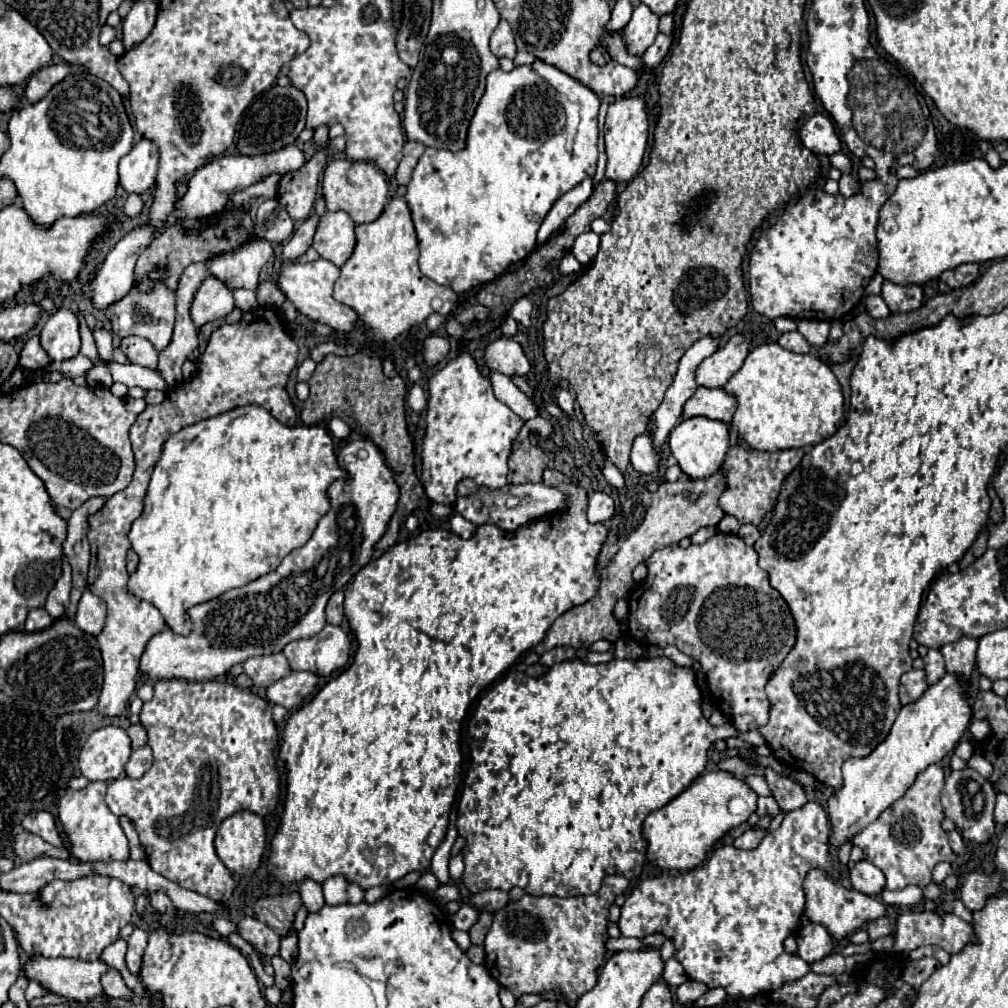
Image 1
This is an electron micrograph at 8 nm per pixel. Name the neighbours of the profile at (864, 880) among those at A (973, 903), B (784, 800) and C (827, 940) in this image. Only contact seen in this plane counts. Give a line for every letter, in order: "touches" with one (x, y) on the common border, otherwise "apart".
A: apart
B: apart
C: apart

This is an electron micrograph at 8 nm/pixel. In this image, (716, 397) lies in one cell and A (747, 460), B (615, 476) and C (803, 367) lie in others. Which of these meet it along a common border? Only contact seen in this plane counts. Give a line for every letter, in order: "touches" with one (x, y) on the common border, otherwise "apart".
A: apart
B: apart
C: touches (736, 403)

